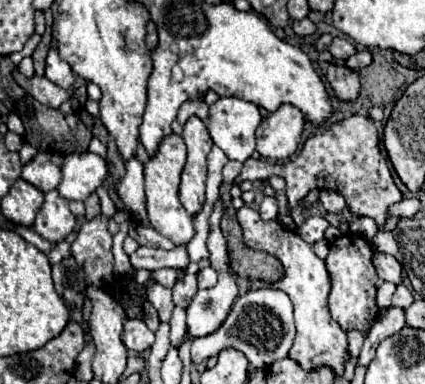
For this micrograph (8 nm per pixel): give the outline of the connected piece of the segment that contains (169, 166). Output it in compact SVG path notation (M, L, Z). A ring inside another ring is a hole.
M170 134L162 144L154 158L148 160L144 166L144 180L146 180L146 202L148 202L148 218L150 226L160 232L162 236L170 238L176 246L186 246L190 238L194 238L194 222L192 216L182 210L178 202L178 178L182 174L182 166L186 164L186 144L180 136Z

